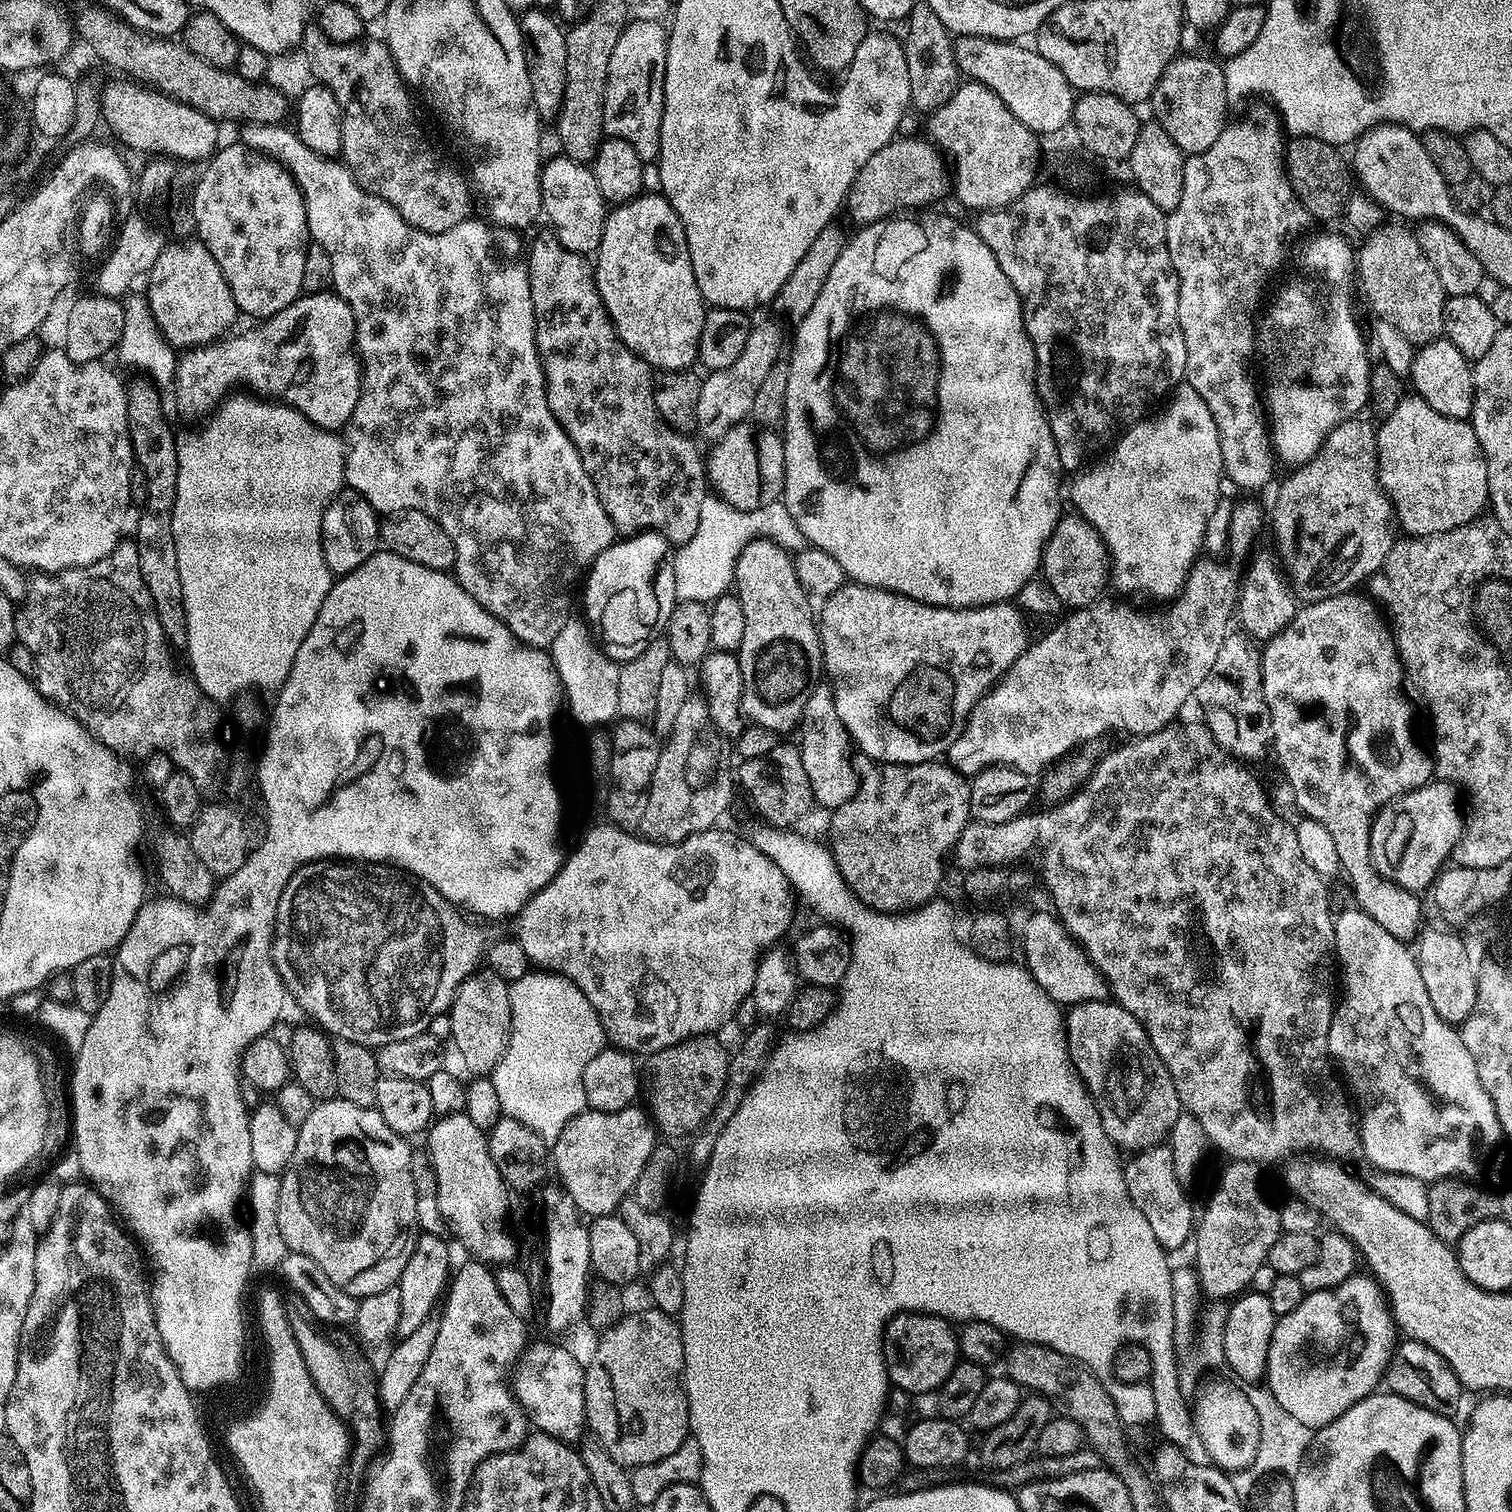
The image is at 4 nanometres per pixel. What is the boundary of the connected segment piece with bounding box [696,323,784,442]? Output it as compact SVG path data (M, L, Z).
M759 324L753 327L750 338L746 338L746 346L742 354L734 361L734 366L723 368L717 372L709 371L708 377L703 377L696 411L696 428L698 432L715 442L726 435L735 424L743 424L752 415L754 398L766 379L766 374L781 359L780 347L784 344L784 336L776 324Z

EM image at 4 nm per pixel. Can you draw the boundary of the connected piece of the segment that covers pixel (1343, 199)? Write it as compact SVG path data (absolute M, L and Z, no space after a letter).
M1292 136L1284 145L1284 171L1294 194L1313 221L1340 220L1345 215L1348 200L1353 196L1354 176L1349 161L1345 157L1343 160L1340 152L1337 145L1309 136Z

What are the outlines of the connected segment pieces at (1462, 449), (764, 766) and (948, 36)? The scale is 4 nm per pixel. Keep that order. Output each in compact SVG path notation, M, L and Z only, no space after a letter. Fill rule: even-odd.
M1415 394L1405 395L1398 410L1379 421L1376 461L1380 484L1408 536L1449 532L1477 519L1488 504L1486 458L1471 423L1438 414Z
M795 743L776 744L769 752L761 756L752 756L738 768L738 784L744 787L752 808L768 826L792 826L811 808L814 808L810 778L806 778L806 769L802 766L800 749Z
M926 2L915 4L908 15L906 27L908 33L902 36L902 43L906 54L906 70L910 70L911 107L923 114L931 114L950 102L962 83L962 73L954 54L954 36L946 26L942 26L942 18L938 18L938 14L934 14Z

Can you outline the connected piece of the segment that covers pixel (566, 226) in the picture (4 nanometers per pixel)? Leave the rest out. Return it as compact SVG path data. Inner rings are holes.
M557 154L553 160L545 159L540 169L540 193L542 212L555 232L558 242L571 252L595 253L602 242L602 230L610 208L602 190L598 190L598 178L594 178L591 167L569 156Z

